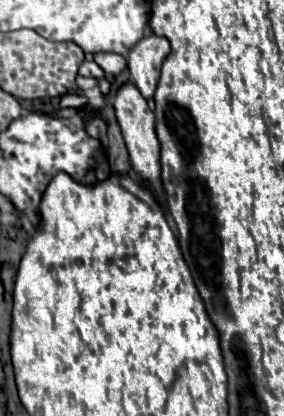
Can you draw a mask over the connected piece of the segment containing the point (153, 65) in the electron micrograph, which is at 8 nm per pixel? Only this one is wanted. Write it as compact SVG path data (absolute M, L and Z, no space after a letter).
M157 34L141 38L129 52L129 74L147 100L155 94L165 56L169 56L169 40Z

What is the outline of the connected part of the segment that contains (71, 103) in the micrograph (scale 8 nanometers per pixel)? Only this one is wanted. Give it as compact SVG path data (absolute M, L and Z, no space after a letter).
M65 94L60 100L60 108L81 108L88 104L88 100L83 95L79 94Z

